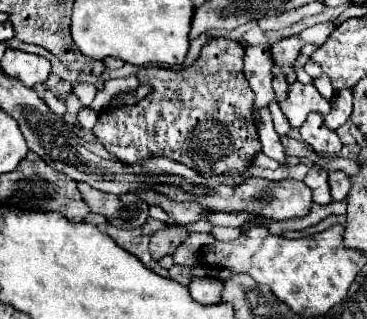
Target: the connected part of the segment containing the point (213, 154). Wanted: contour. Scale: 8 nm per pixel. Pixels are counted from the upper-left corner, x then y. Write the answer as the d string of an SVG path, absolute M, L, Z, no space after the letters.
M209 38L201 48L199 58L189 68L161 68L149 66L137 72L139 84L149 84L151 92L133 106L107 106L93 128L99 142L121 162L133 164L141 158L141 152L153 152L201 172L201 174L227 174L243 172L253 156L261 150L257 128L251 118L253 92L243 74L245 48L229 38Z

